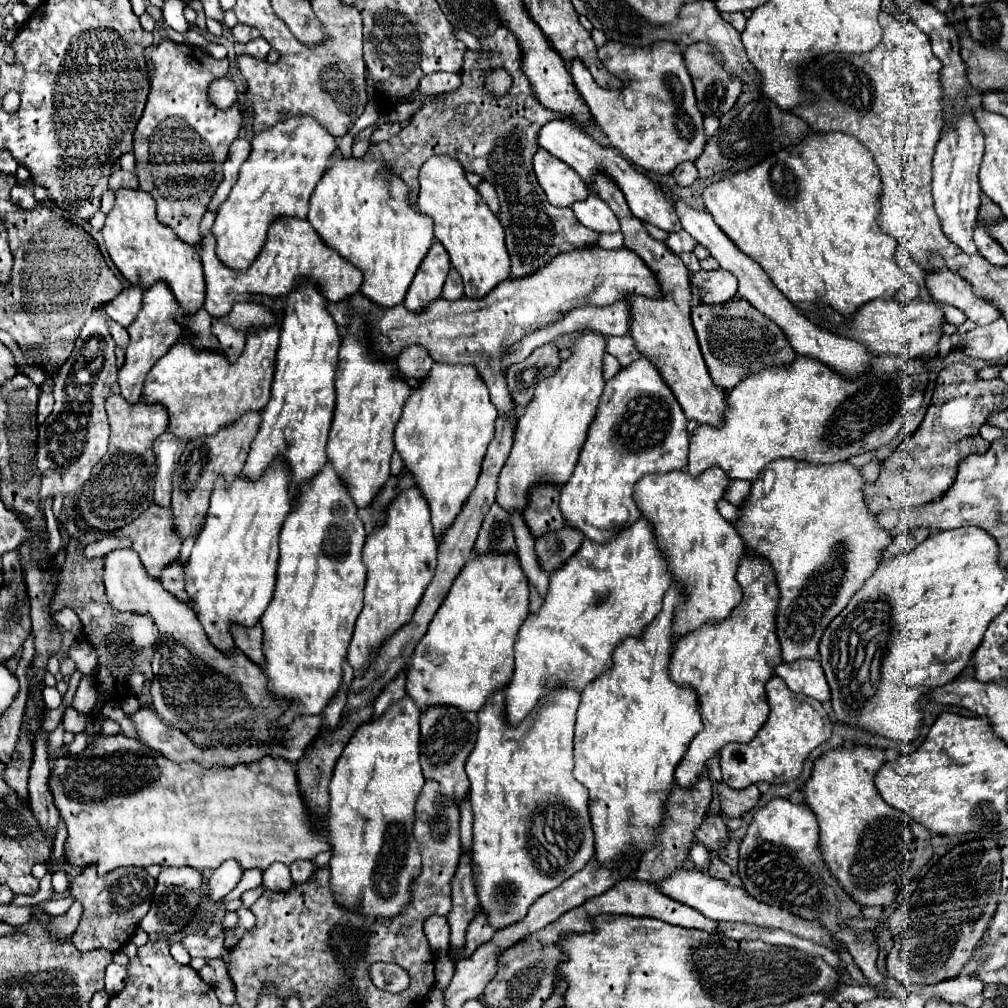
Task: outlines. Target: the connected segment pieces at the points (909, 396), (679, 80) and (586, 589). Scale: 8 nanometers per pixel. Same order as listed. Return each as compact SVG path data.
M799 355L789 367L769 367L757 375L747 377L727 393L723 427L699 425L693 431L687 473L699 475L711 465L717 465L727 473L729 479L755 481L767 463L781 457L807 461L811 465L829 465L865 451L875 451L887 445L919 411L927 383L929 371L919 359L905 361L897 355L877 355L873 359L873 371L857 381L847 381L821 361Z
M609 41L607 45L603 45L599 49L599 59L603 61L603 65L613 75L617 75L623 81L621 91L601 89L593 81L591 73L587 71L587 67L583 67L581 61L571 63L571 75L573 75L575 87L579 89L581 97L589 105L589 111L591 111L595 123L609 137L611 145L621 155L625 155L631 163L643 167L645 171L659 173L659 175L673 173L675 167L679 163L683 163L683 161L695 161L701 155L703 147L705 147L705 129L703 129L703 115L697 109L693 83L691 83L691 77L687 73L687 67L683 63L683 53L681 53L679 45L669 43L669 41L661 41L661 43L653 43L649 47L629 49L629 47L625 47L625 45L617 43L617 41Z
M643 517L605 545L585 539L581 549L565 563L565 567L551 573L549 591L541 609L531 613L519 629L515 641L515 673L505 691L507 721L519 725L533 711L537 701L549 695L553 687L569 687L581 693L587 683L613 665L613 651L621 641L643 635L643 629L659 615L663 595L669 587L671 575L665 557L657 549L651 525Z

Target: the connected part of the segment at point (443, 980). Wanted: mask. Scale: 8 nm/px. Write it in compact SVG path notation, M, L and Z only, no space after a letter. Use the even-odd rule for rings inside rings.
M447 955L437 957L437 961L435 961L435 985L441 987L441 989L445 989L449 985L451 977L453 977L453 971L455 971L455 967L449 961Z

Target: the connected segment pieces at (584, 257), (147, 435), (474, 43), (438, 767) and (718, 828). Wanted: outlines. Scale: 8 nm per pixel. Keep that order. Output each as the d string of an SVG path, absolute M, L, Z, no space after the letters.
M587 247L557 255L541 271L535 271L525 279L505 279L493 291L489 291L485 299L437 299L425 311L411 313L405 309L405 305L385 309L371 303L361 293L355 293L345 301L327 303L327 311L333 315L341 339L351 325L351 313L357 313L365 323L365 337L371 343L375 359L393 361L405 347L421 345L437 363L473 365L489 387L491 401L495 403L497 411L515 417L515 407L501 371L503 351L517 343L523 335L539 329L541 325L555 323L575 307L611 305L623 299L627 293L657 297L659 285L651 269L633 251L605 251L601 247Z
M111 395L105 407L111 425L109 451L93 469L89 483L85 483L77 507L89 527L99 531L117 531L145 513L153 503L155 455L151 447L153 441L167 431L167 409L163 405L149 407L143 401L129 405L121 395Z
M455 29L454 33L458 39L463 41L467 48L473 50L473 51L479 51L481 52L481 44L478 42L478 39L471 35L470 33L467 33L466 31L462 29Z
M431 707L421 713L421 767L425 779L433 779L441 787L441 795L449 795L455 803L461 803L469 793L469 779L465 773L465 761L475 747L477 739L477 715L463 713L455 707Z
M709 813L705 817L703 825L695 831L693 843L703 843L703 845L707 845L709 851L719 853L727 845L727 829L725 829L723 817Z

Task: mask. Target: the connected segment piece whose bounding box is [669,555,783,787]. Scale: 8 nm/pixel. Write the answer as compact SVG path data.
M747 555L737 571L737 583L743 589L741 603L723 623L715 627L705 625L683 637L671 653L669 677L673 683L687 685L697 693L701 721L705 725L675 769L679 787L693 787L697 775L705 771L705 763L715 757L721 747L727 743L749 743L767 721L769 705L765 683L773 677L775 667L783 663L775 635L779 589L773 577L769 563Z

